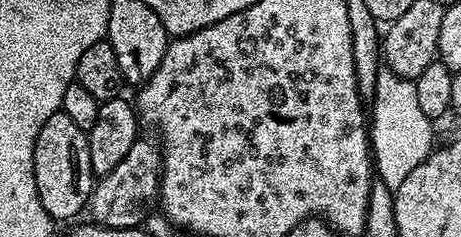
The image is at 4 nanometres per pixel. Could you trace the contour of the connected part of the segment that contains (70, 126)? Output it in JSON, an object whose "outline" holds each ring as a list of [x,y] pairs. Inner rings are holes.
{"outline":[[[57,112],[45,119],[41,135],[37,135],[33,167],[37,179],[37,193],[48,218],[67,221],[88,208],[91,191],[95,188],[96,176],[91,170],[87,133],[69,119],[69,115]]]}

